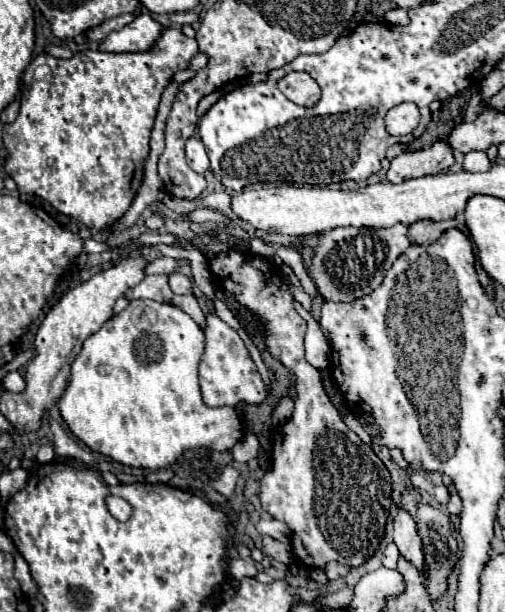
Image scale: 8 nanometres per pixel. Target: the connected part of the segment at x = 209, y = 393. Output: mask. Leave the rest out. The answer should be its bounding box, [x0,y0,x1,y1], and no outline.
[200,314,268,408]

